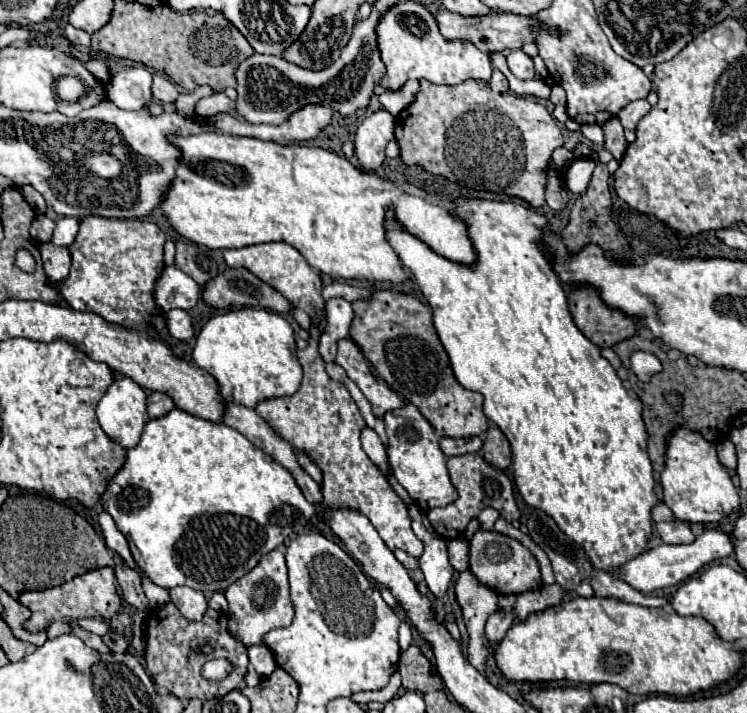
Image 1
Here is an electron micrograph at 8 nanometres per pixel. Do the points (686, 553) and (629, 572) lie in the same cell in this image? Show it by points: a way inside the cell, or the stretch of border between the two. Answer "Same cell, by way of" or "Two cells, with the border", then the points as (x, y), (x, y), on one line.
Same cell, by way of (657, 551)

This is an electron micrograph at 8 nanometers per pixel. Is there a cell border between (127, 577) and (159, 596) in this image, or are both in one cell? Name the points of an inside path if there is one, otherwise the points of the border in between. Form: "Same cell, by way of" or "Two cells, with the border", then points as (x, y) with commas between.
Two cells, with the border (141, 572), (140, 575), (142, 587), (145, 596), (147, 596), (147, 598), (150, 600), (151, 610)

